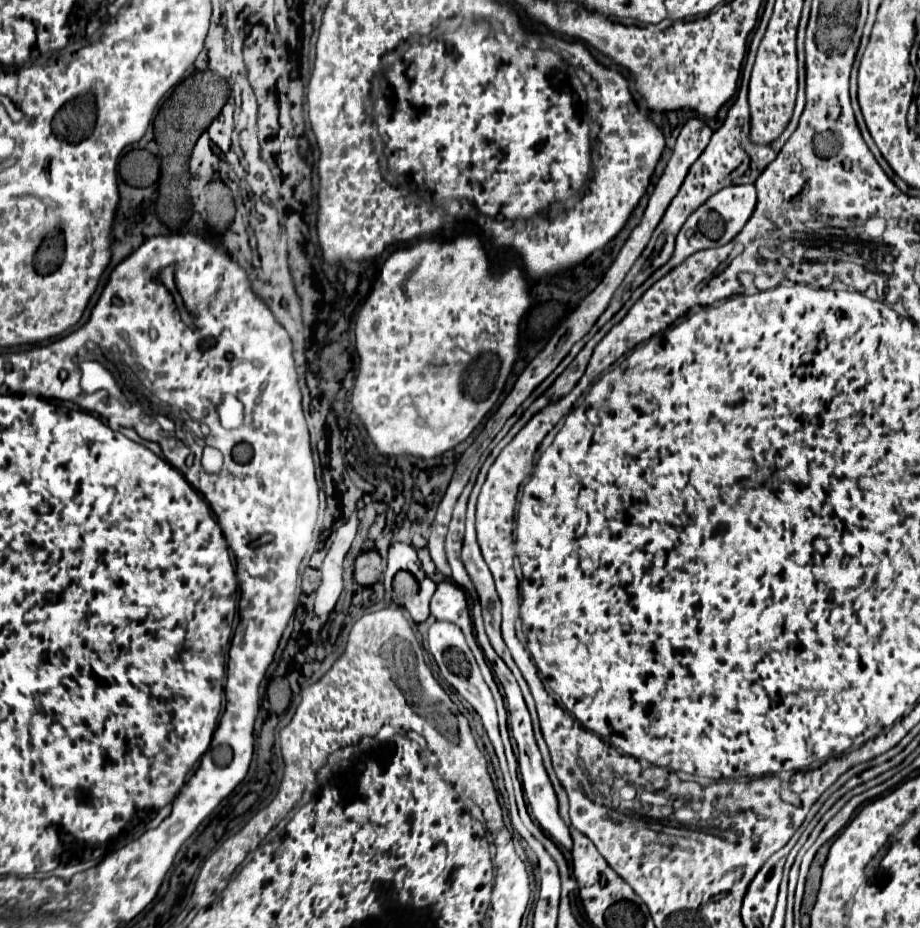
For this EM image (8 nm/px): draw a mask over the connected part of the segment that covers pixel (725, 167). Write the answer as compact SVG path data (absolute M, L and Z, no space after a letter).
M745 86L741 88L741 92L737 92L735 96L735 102L729 106L727 110L727 116L723 120L723 124L713 132L705 152L697 158L697 162L689 168L687 176L685 176L685 184L681 186L681 190L677 192L677 196L671 200L661 224L655 228L645 252L641 254L641 262L637 260L637 264L633 264L633 268L629 270L629 276L625 276L625 284L621 284L621 288L617 288L609 308L603 312L603 316L597 320L597 330L607 322L611 320L611 316L629 300L631 292L641 286L659 266L663 266L671 254L673 254L673 244L675 244L675 236L679 232L679 228L683 226L683 222L687 220L687 216L699 208L711 194L715 194L717 190L729 186L729 184L751 184L755 182L755 178L765 170L765 166L769 162L775 160L775 156L779 154L779 150L783 148L783 144L789 140L789 136L793 134L793 130L797 128L797 122L799 122L799 116L801 116L803 108L795 108L793 112L793 118L787 126L787 130L783 132L783 136L775 142L771 142L769 146L755 146L755 144L749 144L747 140L747 132L749 132L749 106L747 106L747 92L745 92Z

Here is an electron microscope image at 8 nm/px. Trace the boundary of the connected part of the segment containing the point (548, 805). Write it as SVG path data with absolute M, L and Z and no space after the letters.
M509 720L509 726L511 726L511 732L513 732L513 738L517 740L517 748L519 748L519 774L521 774L521 784L525 786L523 788L523 794L527 798L527 804L531 808L531 814L535 816L535 820L539 822L541 830L555 842L559 844L561 848L565 850L571 850L573 848L573 842L571 842L571 836L569 836L569 828L565 826L565 822L561 820L559 816L559 810L557 810L557 796L555 796L555 790L551 786L551 780L543 768L543 762L541 762L541 752L537 748L537 742L533 738L533 728L531 728L531 720Z

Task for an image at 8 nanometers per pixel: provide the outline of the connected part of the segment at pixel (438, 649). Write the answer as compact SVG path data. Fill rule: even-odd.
M435 622L431 628L429 628L429 652L433 654L437 666L439 666L439 672L443 676L443 680L459 694L463 696L473 708L475 712L481 716L481 722L483 722L483 728L495 748L495 754L497 758L501 760L501 764L507 764L505 762L505 754L503 754L503 744L501 744L501 736L499 736L499 726L497 726L497 710L495 710L495 700L491 696L491 690L489 686L485 684L481 672L479 672L479 666L465 642L465 636L461 632L459 626L451 624L451 622Z

